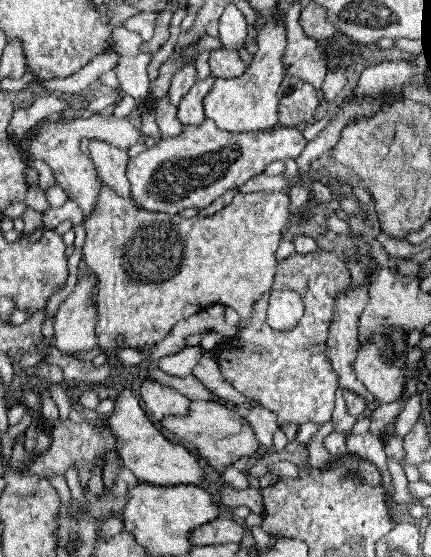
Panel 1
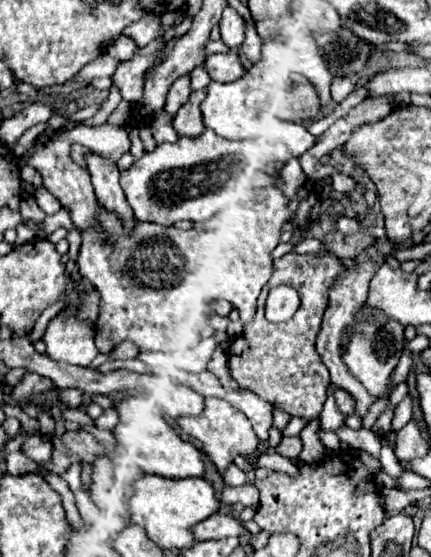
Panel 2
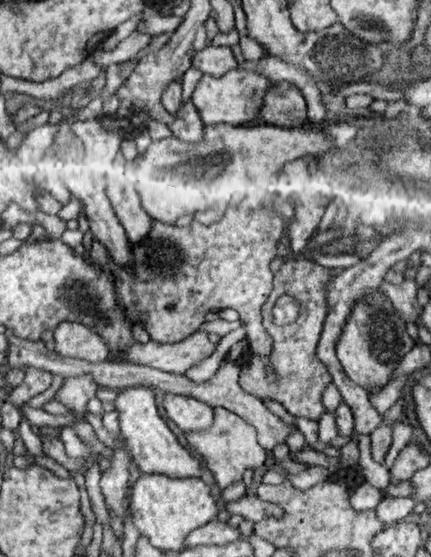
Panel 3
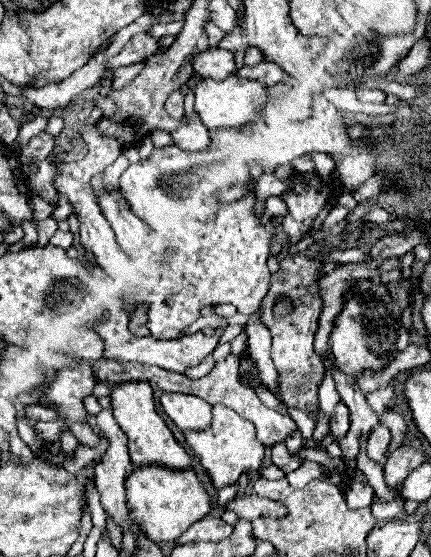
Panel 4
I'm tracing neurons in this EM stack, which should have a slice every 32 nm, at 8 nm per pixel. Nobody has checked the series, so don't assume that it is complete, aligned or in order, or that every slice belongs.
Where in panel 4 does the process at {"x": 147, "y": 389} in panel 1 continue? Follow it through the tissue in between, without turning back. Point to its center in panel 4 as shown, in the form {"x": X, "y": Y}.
{"x": 188, "y": 412}

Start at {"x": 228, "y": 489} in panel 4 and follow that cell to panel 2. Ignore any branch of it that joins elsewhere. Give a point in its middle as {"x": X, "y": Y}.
{"x": 233, "y": 476}

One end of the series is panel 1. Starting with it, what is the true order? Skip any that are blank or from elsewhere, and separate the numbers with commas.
1, 2, 3, 4

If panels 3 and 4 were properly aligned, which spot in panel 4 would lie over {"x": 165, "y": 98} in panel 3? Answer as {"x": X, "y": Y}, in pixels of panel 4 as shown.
{"x": 168, "y": 102}

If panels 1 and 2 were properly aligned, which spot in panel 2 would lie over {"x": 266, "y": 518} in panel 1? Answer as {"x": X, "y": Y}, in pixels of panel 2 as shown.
{"x": 260, "y": 511}

